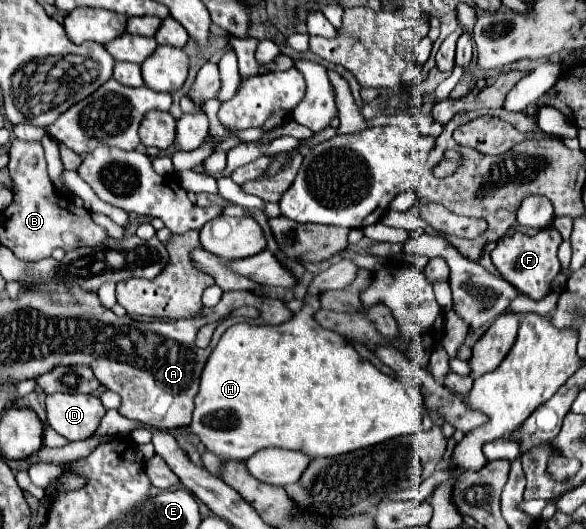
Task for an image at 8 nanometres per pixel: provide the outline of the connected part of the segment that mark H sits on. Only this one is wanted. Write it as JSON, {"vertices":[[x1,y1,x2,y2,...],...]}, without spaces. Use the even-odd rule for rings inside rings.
{"vertices":[[342,259,314,277,304,297,304,307,290,321,272,327,238,323,220,337,206,361,192,419,192,433,200,437,206,449,214,451,222,461,246,461,256,451,268,447,292,449,308,457,336,457,422,431,422,413,408,397,404,385,376,369,368,359,362,361,360,353,342,335,324,329,314,321,314,313,320,309,318,295,328,289,346,287,356,273,358,267,352,261]]}

